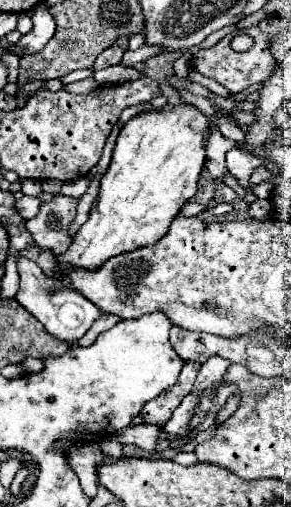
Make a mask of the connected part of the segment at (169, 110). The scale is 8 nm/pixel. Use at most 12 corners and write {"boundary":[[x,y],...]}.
{"boundary":[[165,106],[121,128],[65,254],[93,272],[161,240],[197,192],[209,120]]}

